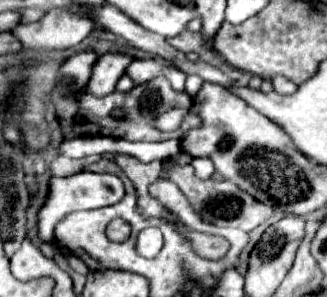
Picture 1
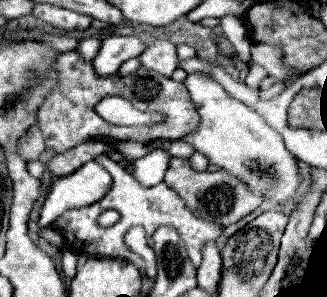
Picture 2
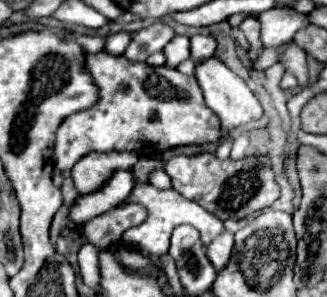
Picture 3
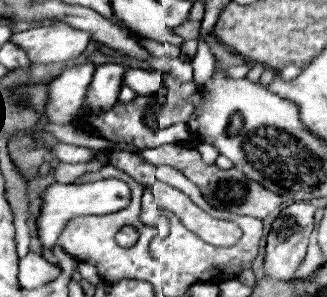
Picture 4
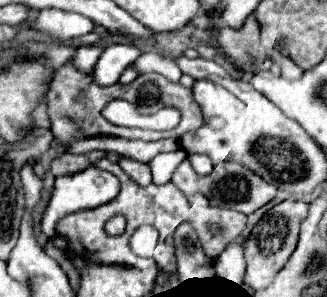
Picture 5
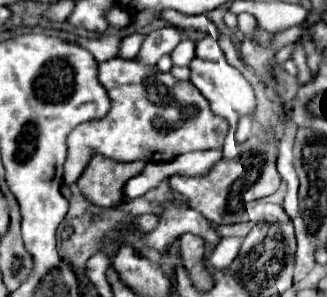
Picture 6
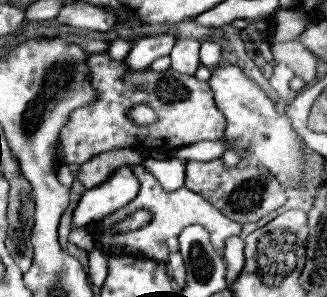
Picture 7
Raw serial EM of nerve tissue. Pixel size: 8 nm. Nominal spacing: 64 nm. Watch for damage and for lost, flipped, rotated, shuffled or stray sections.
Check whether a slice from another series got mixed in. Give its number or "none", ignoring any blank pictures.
none

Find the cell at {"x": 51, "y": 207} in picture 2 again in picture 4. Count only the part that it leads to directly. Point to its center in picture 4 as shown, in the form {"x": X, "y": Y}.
{"x": 61, "y": 202}

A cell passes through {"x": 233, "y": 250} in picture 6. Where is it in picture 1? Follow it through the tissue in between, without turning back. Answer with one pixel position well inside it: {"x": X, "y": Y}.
{"x": 232, "y": 287}

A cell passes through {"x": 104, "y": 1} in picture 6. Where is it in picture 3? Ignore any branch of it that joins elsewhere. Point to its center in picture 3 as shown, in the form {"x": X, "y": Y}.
{"x": 73, "y": 12}

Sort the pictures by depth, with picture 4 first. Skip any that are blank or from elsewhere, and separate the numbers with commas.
4, 1, 5, 2, 7, 3, 6

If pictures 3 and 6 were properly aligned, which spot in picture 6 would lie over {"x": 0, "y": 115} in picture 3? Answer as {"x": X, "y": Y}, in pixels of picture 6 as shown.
{"x": 3, "y": 124}

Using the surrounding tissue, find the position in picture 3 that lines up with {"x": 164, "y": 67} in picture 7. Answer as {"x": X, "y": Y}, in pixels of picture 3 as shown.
{"x": 153, "y": 67}

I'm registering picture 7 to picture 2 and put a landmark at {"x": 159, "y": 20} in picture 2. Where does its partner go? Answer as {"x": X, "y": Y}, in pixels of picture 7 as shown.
{"x": 179, "y": 24}

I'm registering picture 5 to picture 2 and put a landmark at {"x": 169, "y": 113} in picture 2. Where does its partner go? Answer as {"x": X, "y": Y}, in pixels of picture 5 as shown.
{"x": 176, "y": 115}

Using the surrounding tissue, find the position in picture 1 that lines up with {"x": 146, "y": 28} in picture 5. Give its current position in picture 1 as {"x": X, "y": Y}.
{"x": 149, "y": 30}

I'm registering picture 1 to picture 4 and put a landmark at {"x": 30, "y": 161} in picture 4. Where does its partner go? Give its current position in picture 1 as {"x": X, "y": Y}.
{"x": 22, "y": 154}

